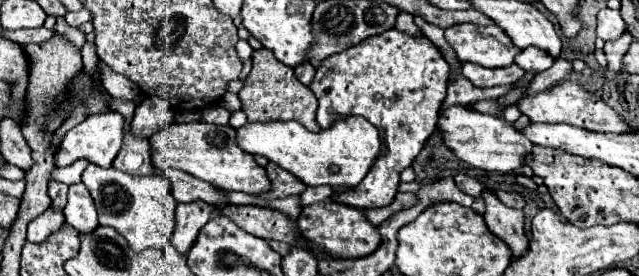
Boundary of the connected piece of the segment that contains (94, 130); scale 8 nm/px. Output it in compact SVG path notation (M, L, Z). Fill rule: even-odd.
M110 110L110 112L102 112L102 114L92 114L84 122L74 126L64 136L64 140L60 144L60 150L56 154L56 166L70 166L72 162L76 162L80 158L86 158L92 164L108 168L108 166L112 166L112 160L120 152L124 136L126 136L126 118L120 112Z

